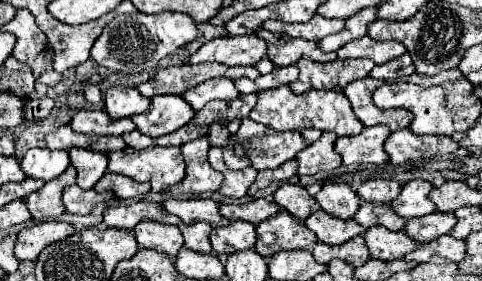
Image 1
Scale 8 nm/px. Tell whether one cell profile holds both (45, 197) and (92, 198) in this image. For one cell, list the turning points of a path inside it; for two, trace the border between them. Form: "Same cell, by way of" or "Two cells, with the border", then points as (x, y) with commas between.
Two cells, with the border (66, 212), (62, 200), (62, 192), (65, 190), (65, 187), (76, 184)

